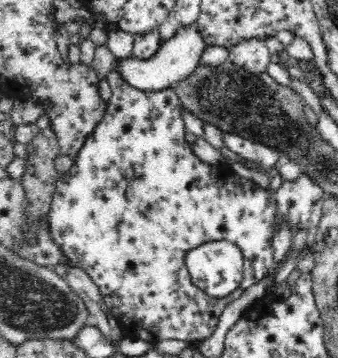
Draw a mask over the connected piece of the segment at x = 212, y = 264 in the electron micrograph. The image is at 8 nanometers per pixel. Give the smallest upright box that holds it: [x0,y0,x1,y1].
[185,241,243,298]

